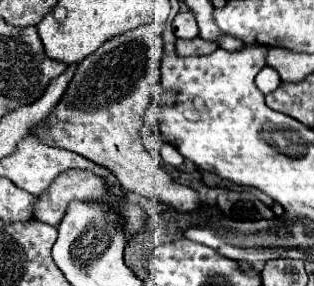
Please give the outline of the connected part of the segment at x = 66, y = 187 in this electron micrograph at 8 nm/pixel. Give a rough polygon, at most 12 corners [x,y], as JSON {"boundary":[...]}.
{"boundary":[[59,174],[35,200],[33,218],[57,226],[71,200],[107,200],[103,178]]}

